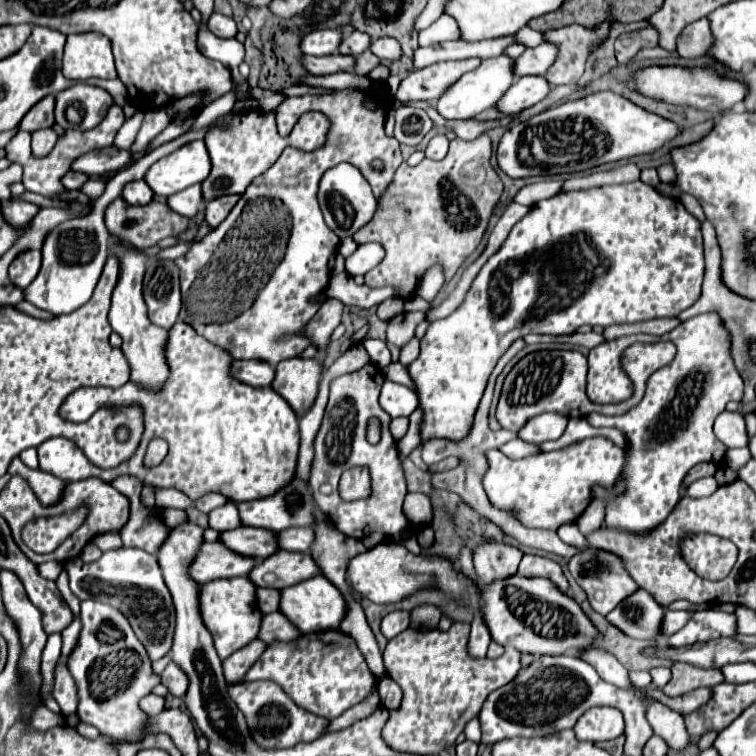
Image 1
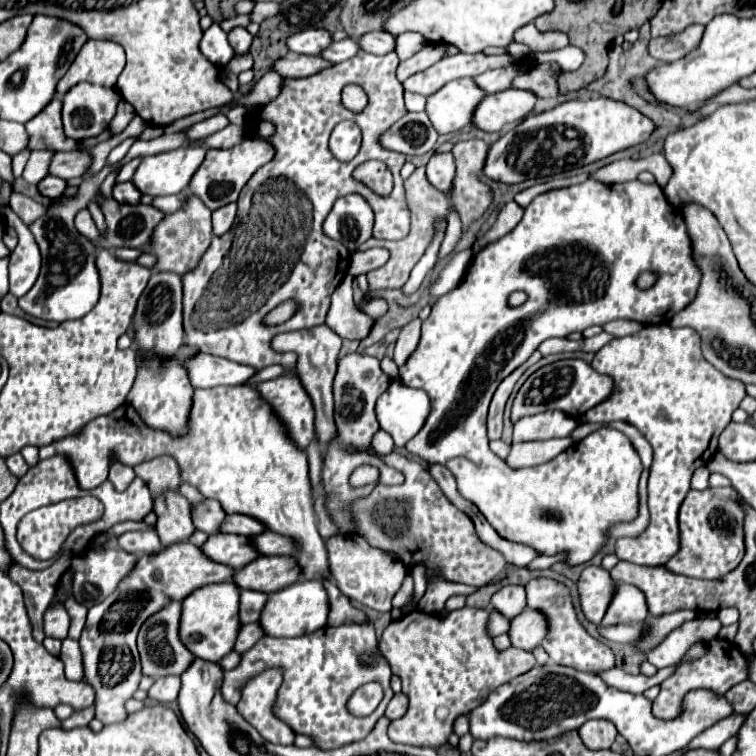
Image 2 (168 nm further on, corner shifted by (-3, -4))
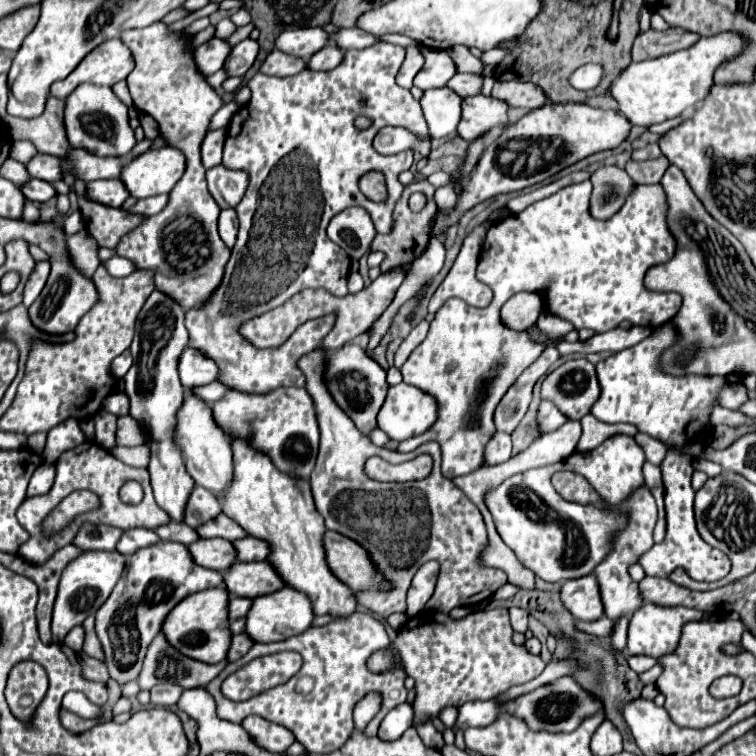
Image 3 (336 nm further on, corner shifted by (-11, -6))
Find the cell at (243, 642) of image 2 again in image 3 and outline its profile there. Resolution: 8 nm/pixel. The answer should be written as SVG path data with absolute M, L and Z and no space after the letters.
M236 634L232 636L232 646L230 646L230 652L228 652L228 660L234 662L238 660L240 656L244 656L250 648L252 648L252 638L248 634Z

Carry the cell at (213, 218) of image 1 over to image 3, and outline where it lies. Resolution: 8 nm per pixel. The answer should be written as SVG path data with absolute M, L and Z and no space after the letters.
M232 208L220 212L218 230L220 230L220 238L224 240L224 244L228 248L232 248L234 242L236 242L236 234L238 234L238 216L236 216L236 212Z

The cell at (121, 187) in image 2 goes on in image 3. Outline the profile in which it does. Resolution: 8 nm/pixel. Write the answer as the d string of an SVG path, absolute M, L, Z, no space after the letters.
M120 178L94 180L88 184L88 196L106 206L120 208L128 200L128 188L124 188L124 182Z

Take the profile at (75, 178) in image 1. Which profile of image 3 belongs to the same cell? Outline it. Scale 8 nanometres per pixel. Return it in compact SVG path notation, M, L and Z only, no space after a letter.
M30 180L22 186L22 192L26 198L30 198L32 202L48 202L50 198L56 196L56 190L50 182L44 182L44 180Z

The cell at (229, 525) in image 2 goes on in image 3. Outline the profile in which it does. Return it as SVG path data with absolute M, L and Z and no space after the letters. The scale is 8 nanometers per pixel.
M226 514L216 516L214 520L210 520L208 524L202 524L198 528L200 538L226 538L230 542L240 540L246 536L244 528L240 528L240 524L236 524L232 518L228 518Z

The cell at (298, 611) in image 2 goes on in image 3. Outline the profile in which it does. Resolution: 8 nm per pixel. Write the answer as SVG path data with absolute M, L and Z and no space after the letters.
M288 586L288 588L282 588L278 592L272 592L268 596L260 596L258 600L254 600L246 618L246 632L254 642L280 642L300 632L306 632L312 626L314 618L316 614L312 612L312 602L308 600L308 596Z

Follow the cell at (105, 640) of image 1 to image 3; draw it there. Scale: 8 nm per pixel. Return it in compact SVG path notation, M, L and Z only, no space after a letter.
M158 542L126 558L124 578L116 584L106 604L96 612L96 634L104 648L104 662L110 678L120 686L134 682L142 670L144 654L152 638L162 630L164 618L186 596L224 586L224 576L216 570L198 566L188 546L178 542Z

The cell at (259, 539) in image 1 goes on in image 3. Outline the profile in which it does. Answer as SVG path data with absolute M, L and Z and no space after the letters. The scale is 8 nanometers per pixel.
M224 538L198 540L190 544L188 550L196 564L218 570L218 572L226 572L236 562L236 548L232 548L232 542Z

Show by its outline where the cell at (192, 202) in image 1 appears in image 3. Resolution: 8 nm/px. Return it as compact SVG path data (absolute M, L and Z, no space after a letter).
M160 194L160 196L148 198L148 200L138 200L138 204L136 204L134 208L130 208L130 212L146 214L146 216L154 216L154 214L162 212L162 208L166 208L166 204L168 204L168 196Z

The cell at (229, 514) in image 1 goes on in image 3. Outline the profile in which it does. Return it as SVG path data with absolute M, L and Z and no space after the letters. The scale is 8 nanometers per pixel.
M196 486L188 500L184 522L192 528L198 528L200 524L216 518L216 514L220 514L220 512L222 512L222 508L220 508L218 498L212 492L208 492L206 488Z

